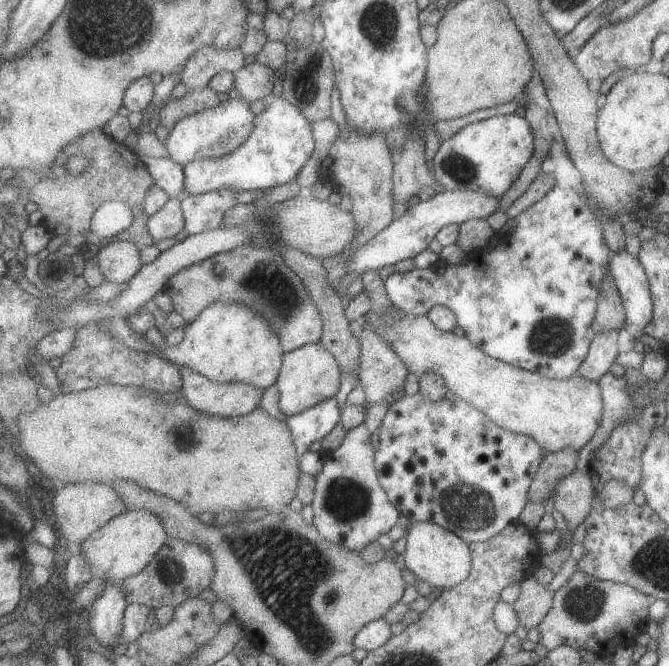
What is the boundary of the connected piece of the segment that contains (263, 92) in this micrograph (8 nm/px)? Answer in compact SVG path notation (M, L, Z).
M257 62L248 64L235 75L235 89L246 101L252 102L273 94L279 73L274 68Z

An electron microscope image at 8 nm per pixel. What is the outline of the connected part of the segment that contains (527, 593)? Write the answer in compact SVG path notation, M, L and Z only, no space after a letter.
M533 576L521 583L521 594L513 608L518 621L527 630L537 628L553 606L554 591L537 582Z

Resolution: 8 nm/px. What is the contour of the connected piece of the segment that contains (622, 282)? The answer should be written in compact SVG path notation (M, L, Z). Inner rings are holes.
M628 250L614 252L609 258L610 274L616 282L626 314L624 330L637 340L653 318L653 301L649 281L636 256Z

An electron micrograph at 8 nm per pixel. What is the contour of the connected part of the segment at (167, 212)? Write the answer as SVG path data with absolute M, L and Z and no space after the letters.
M173 198L156 216L149 218L149 228L155 243L175 238L182 230L187 230L183 202L180 198Z

